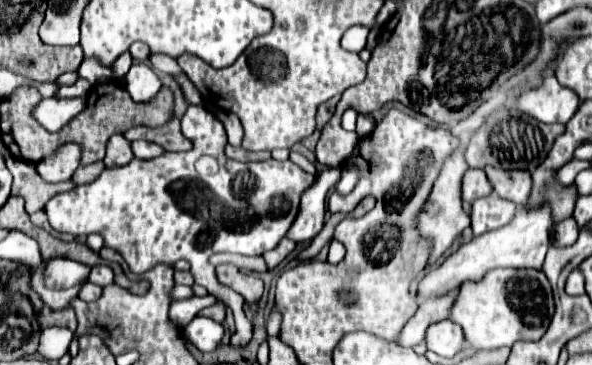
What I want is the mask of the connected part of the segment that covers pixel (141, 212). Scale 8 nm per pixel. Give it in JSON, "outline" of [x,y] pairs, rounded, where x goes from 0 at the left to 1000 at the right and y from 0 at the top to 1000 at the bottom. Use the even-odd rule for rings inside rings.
{"outline":[[[318,290],[307,318],[307,367],[324,378],[324,411],[277,416],[257,438],[223,433],[220,449],[176,460],[176,471],[152,504],[128,510],[128,521],[91,537],[78,559],[88,625],[125,647],[149,647],[155,636],[169,641],[176,652],[176,674],[199,685],[216,734],[230,751],[253,740],[267,718],[291,729],[311,707],[324,723],[321,745],[328,751],[328,773],[345,789],[358,784],[358,734],[351,718],[358,696],[395,690],[409,701],[439,701],[449,685],[466,679],[500,597],[510,521],[530,499],[530,482],[490,438],[473,444],[453,433],[439,444],[395,444],[392,433],[382,433],[378,405],[372,405],[372,384],[382,384],[378,345],[345,290]],[[416,641],[426,641],[426,652],[412,658],[409,647]]]}

